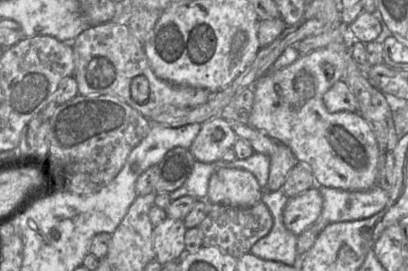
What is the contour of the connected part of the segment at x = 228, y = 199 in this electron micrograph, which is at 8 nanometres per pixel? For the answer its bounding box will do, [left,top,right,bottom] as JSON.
[207,167,264,208]

